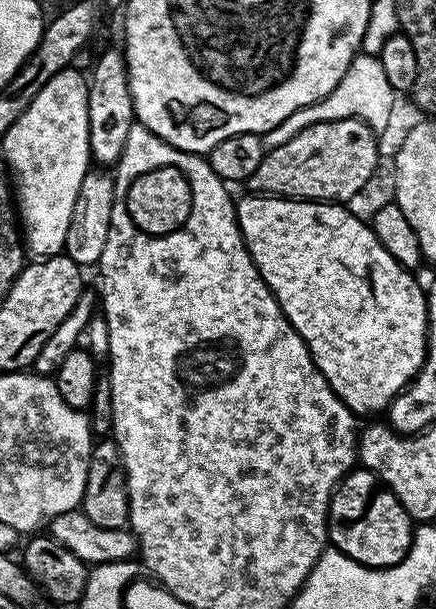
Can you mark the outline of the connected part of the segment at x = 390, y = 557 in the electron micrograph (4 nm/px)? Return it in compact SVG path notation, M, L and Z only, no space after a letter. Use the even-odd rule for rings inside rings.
M349 471L332 492L332 500L328 506L328 542L335 550L358 561L364 567L393 567L401 563L412 548L413 534L414 520L406 513L402 501L398 501L394 492L383 486L371 471Z

